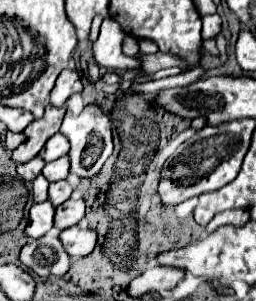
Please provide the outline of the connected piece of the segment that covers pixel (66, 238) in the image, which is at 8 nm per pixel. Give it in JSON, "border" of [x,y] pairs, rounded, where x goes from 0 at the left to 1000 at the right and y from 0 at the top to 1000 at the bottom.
{"border":[[[277,751],[230,777],[230,797],[277,857],[316,857],[363,837],[379,784],[363,764],[316,764],[301,751]]]}

